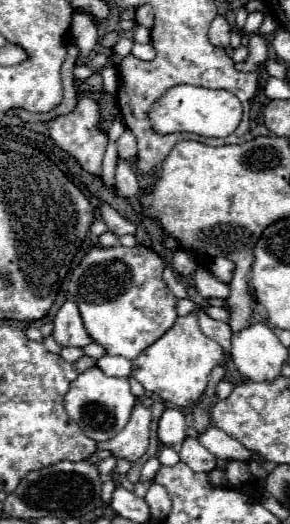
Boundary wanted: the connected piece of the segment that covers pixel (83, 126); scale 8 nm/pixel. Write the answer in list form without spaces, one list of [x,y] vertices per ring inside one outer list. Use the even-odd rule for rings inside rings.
[[[82,92],[78,96],[78,104],[76,108],[66,114],[66,116],[58,116],[54,120],[48,122],[48,134],[52,138],[52,142],[56,146],[60,146],[64,152],[68,152],[70,156],[76,158],[76,162],[88,170],[94,176],[102,174],[102,158],[106,152],[106,144],[108,144],[108,134],[104,134],[100,130],[100,110],[98,110],[98,102],[88,94]]]

